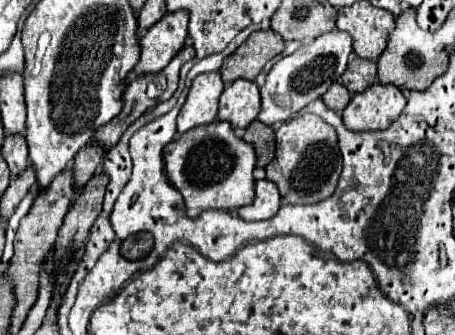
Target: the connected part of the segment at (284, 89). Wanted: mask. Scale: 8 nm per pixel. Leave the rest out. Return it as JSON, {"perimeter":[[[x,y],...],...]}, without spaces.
{"perimeter":[[[334,29],[334,31],[322,33],[312,43],[302,45],[292,55],[286,55],[280,61],[276,61],[266,75],[266,83],[260,87],[262,109],[258,113],[258,121],[266,125],[288,121],[294,113],[298,113],[310,101],[320,99],[326,93],[326,89],[334,81],[338,81],[340,75],[344,73],[350,51],[352,51],[350,35]]]}

